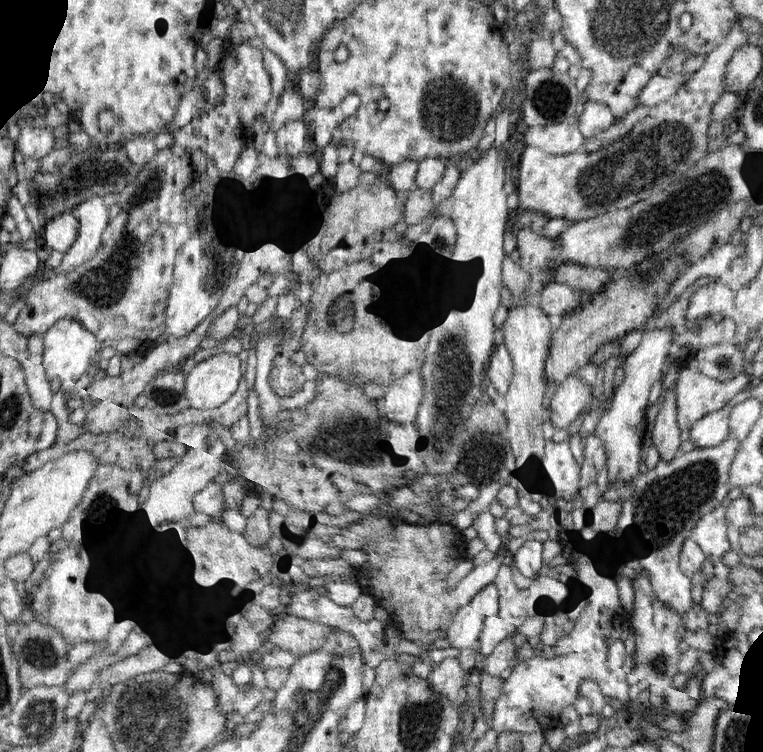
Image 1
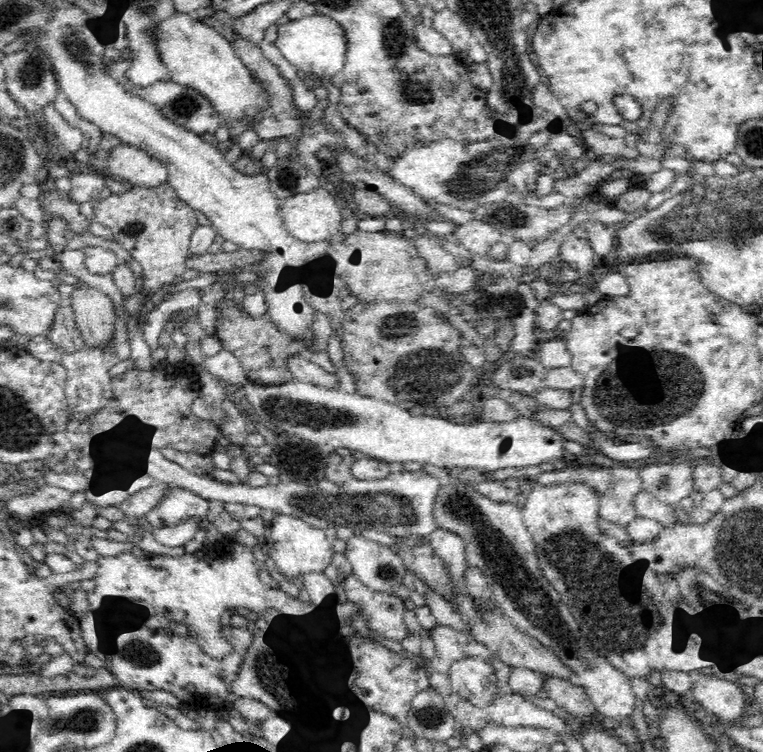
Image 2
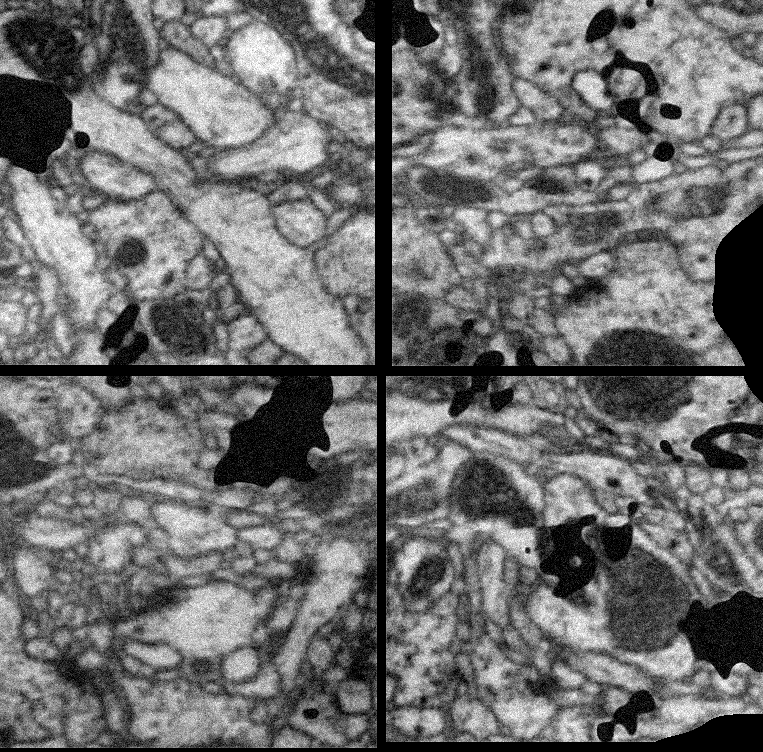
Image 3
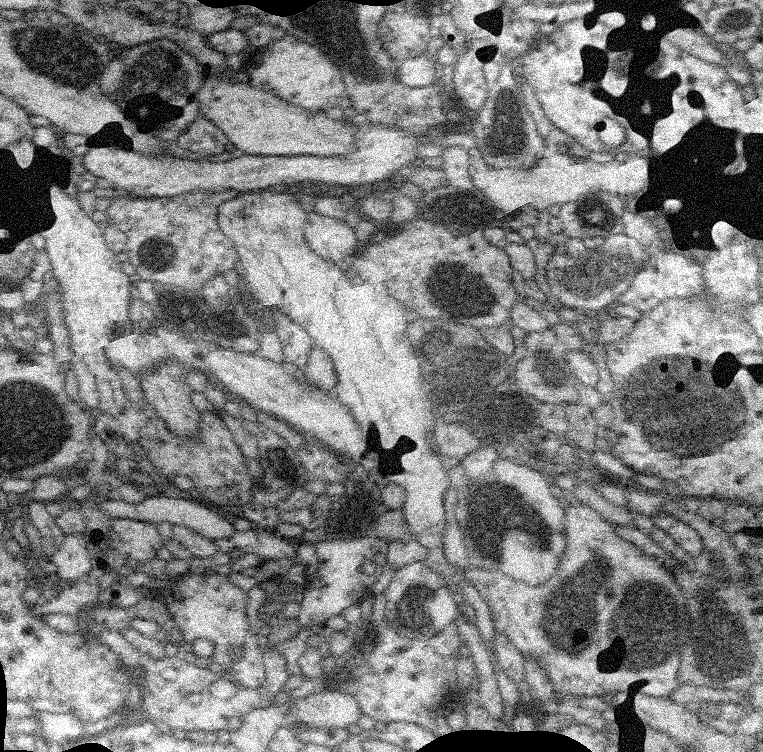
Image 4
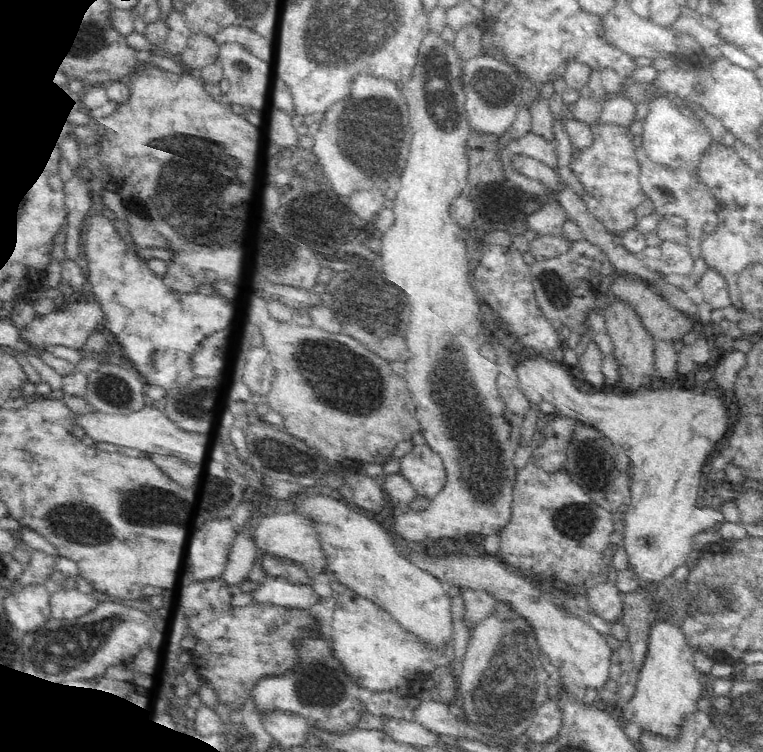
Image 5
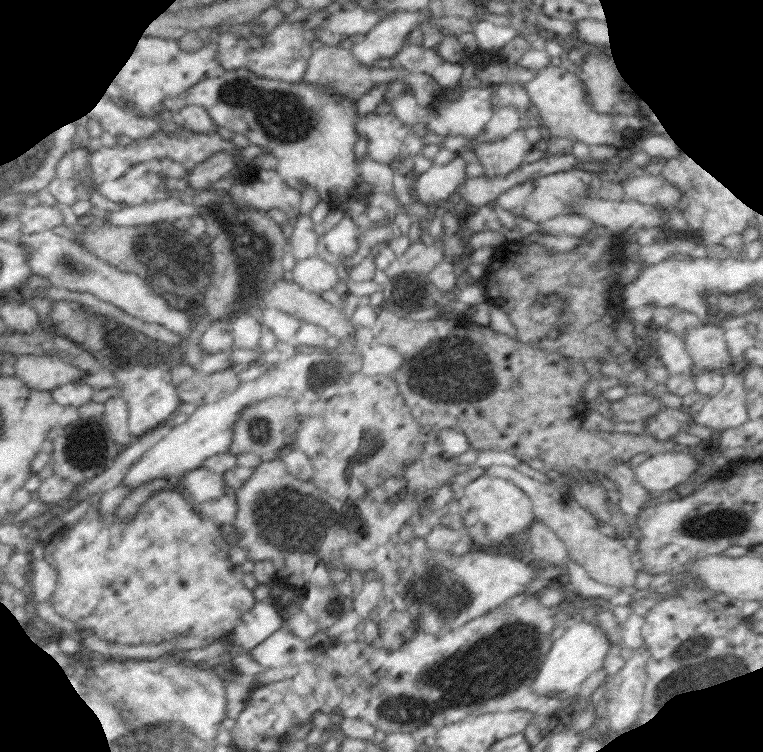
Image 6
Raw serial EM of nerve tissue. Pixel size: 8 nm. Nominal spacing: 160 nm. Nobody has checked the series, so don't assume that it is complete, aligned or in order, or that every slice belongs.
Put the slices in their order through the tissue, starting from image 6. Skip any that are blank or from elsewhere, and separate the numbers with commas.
6, 1, 2, 3, 4, 5

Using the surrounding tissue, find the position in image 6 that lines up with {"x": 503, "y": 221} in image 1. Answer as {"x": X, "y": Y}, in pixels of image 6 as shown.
{"x": 210, "y": 399}

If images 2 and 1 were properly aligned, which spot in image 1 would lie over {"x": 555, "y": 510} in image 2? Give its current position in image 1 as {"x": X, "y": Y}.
{"x": 555, "y": 195}

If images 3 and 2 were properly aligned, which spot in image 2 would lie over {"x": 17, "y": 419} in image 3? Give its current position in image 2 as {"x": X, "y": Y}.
{"x": 29, "y": 399}

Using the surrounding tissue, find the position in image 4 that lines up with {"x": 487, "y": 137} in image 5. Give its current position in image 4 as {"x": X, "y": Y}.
{"x": 397, "y": 571}

